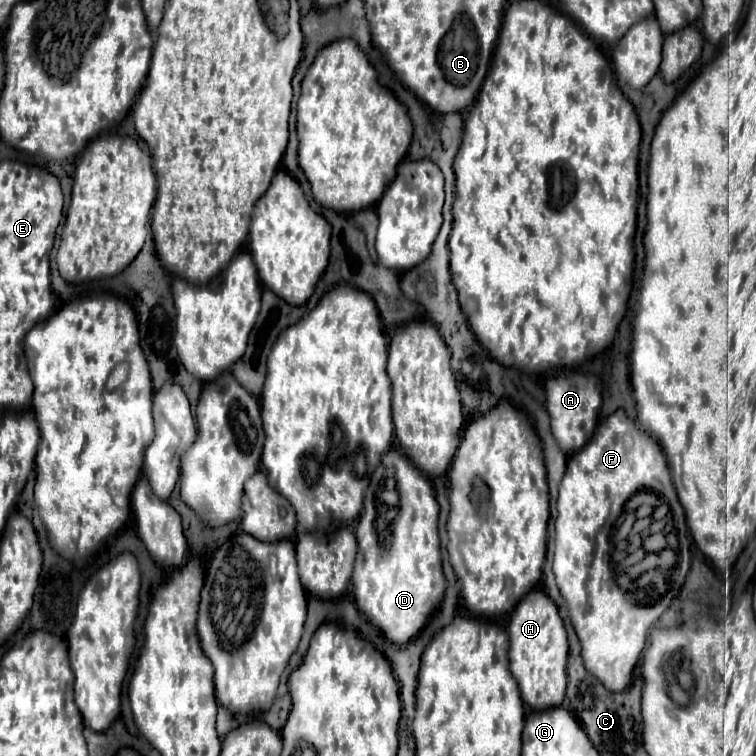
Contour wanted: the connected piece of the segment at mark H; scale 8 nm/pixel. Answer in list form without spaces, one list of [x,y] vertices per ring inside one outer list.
[[[532,590],[510,616],[510,672],[520,686],[524,704],[532,710],[546,710],[562,706],[566,694],[566,664],[568,664],[568,638],[564,620],[558,606],[544,590]]]

